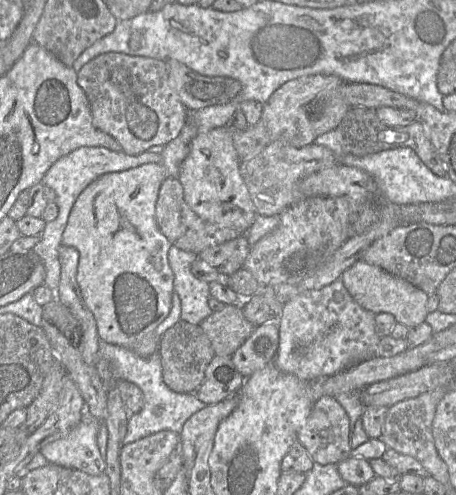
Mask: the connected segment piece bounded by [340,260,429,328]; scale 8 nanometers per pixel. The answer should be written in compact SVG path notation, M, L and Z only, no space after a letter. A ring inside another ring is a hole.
M357 261L341 275L341 281L353 299L374 314L389 313L397 323L408 328L423 323L427 317L426 303L429 295L408 281L389 274L378 266Z

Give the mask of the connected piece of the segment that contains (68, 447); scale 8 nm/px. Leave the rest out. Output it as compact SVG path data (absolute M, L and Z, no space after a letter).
M85 410L80 423L66 437L46 444L40 452L48 463L100 475L106 469L97 446L100 425L101 421Z

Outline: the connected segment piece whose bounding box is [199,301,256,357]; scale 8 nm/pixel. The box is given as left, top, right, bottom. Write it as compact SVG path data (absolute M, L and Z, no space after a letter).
M243 301L242 304L226 305L199 325L218 356L231 357L256 327L244 317L242 305Z

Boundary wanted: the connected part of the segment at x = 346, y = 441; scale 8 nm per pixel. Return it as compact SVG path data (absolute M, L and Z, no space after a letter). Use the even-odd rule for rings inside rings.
M326 395L314 403L305 424L297 434L297 440L317 464L338 464L350 457L352 451L350 420L335 397Z

